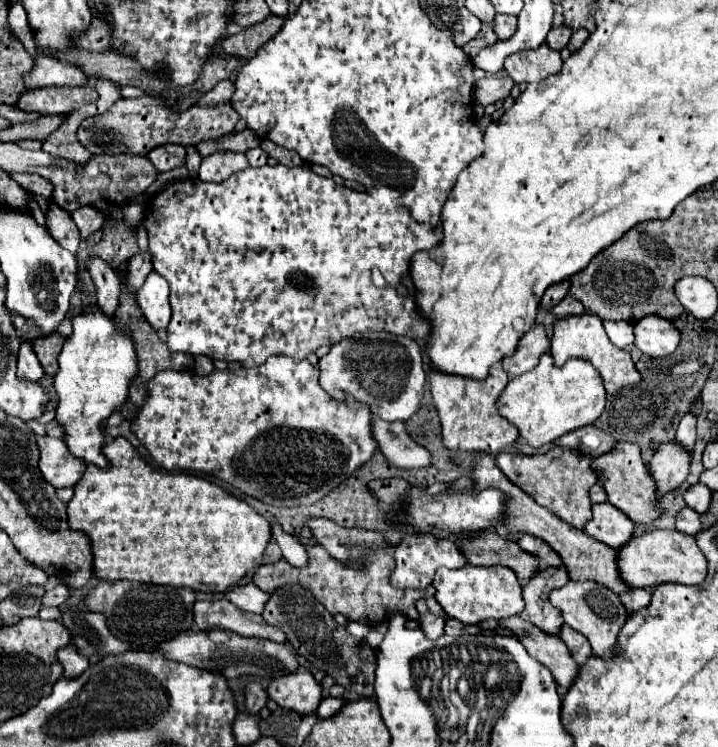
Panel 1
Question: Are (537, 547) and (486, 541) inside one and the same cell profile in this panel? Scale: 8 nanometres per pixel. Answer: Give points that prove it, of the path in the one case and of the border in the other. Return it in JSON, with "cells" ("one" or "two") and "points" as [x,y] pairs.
{"cells":"two","points":[[518,542],[518,545],[524,551],[531,553],[532,555],[534,555],[534,557],[537,557],[537,560],[540,561]]}

